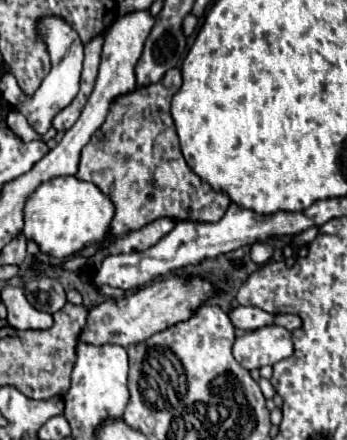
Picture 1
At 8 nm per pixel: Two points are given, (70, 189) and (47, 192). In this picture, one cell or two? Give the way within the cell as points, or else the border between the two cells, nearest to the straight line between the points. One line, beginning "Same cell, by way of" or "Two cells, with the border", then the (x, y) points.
Same cell, by way of (59, 194)

